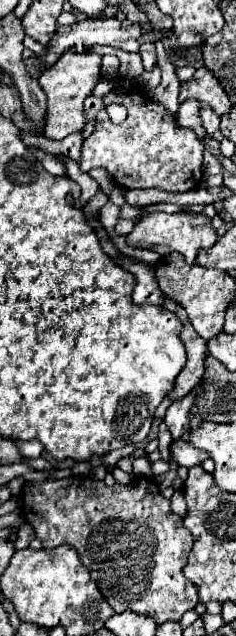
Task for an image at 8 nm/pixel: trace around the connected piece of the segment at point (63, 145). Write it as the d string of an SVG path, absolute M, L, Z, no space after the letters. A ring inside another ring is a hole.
M21 131L21 139L28 147L34 146L43 149L50 154L63 152L63 154L67 154L69 158L73 158L75 162L81 160L81 144L83 144L83 136L81 136L81 132L79 132L79 134L71 134L71 136L67 136L65 140L52 141L45 138L43 135L35 136L30 132Z

